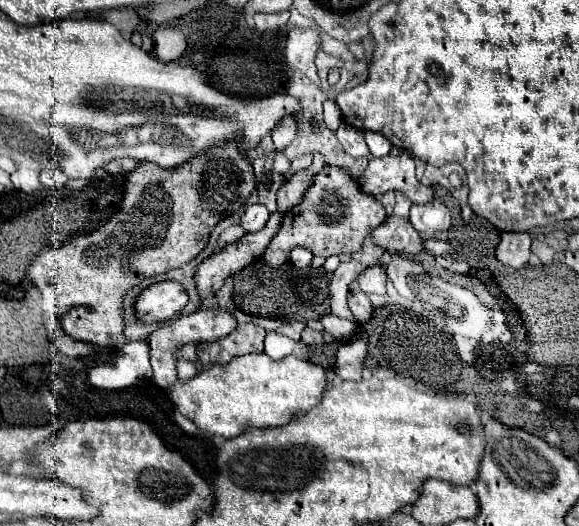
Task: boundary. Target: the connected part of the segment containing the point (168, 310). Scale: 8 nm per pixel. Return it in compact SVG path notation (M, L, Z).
M166 280L144 288L134 300L134 312L136 318L146 324L168 322L182 312L186 302L188 302L188 294L184 292L182 284L174 280Z

